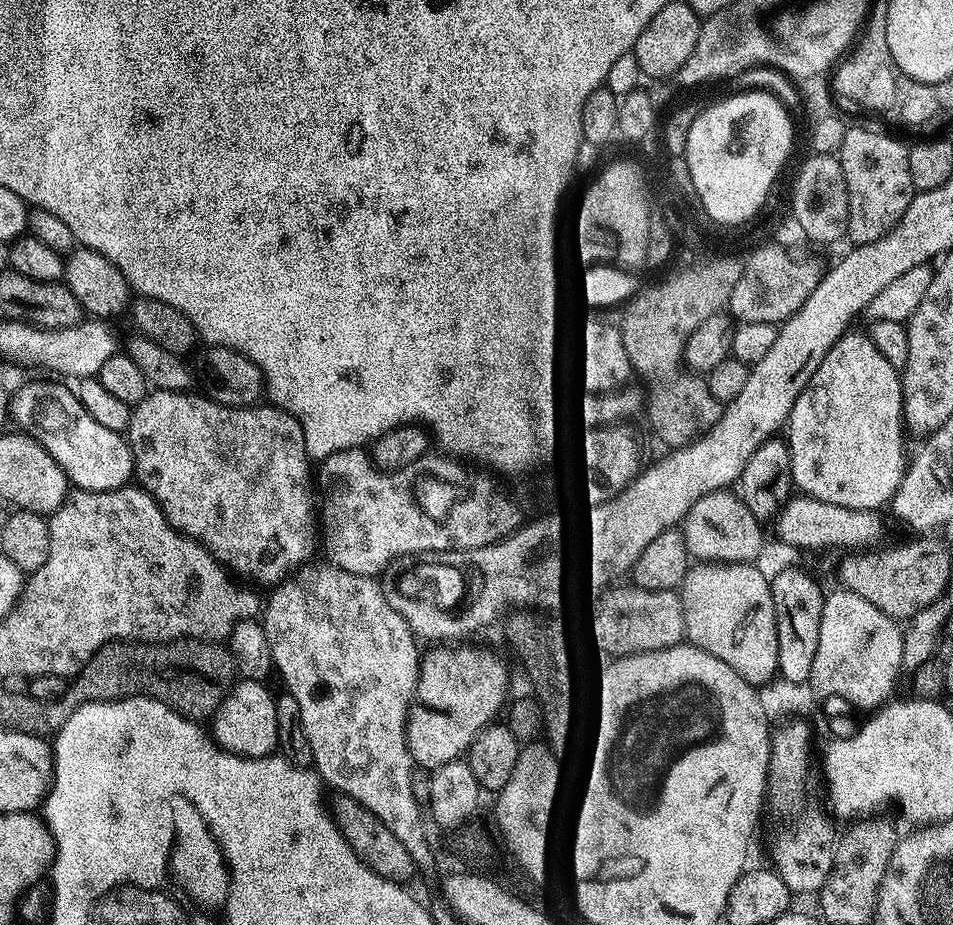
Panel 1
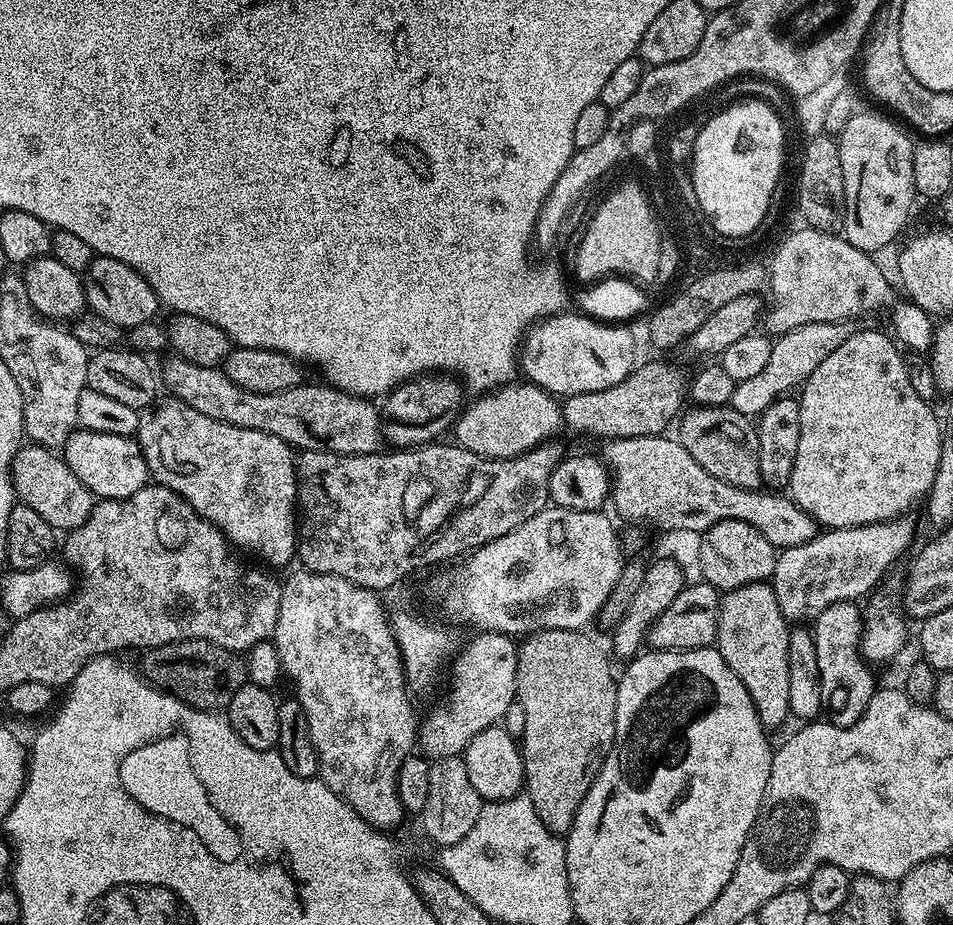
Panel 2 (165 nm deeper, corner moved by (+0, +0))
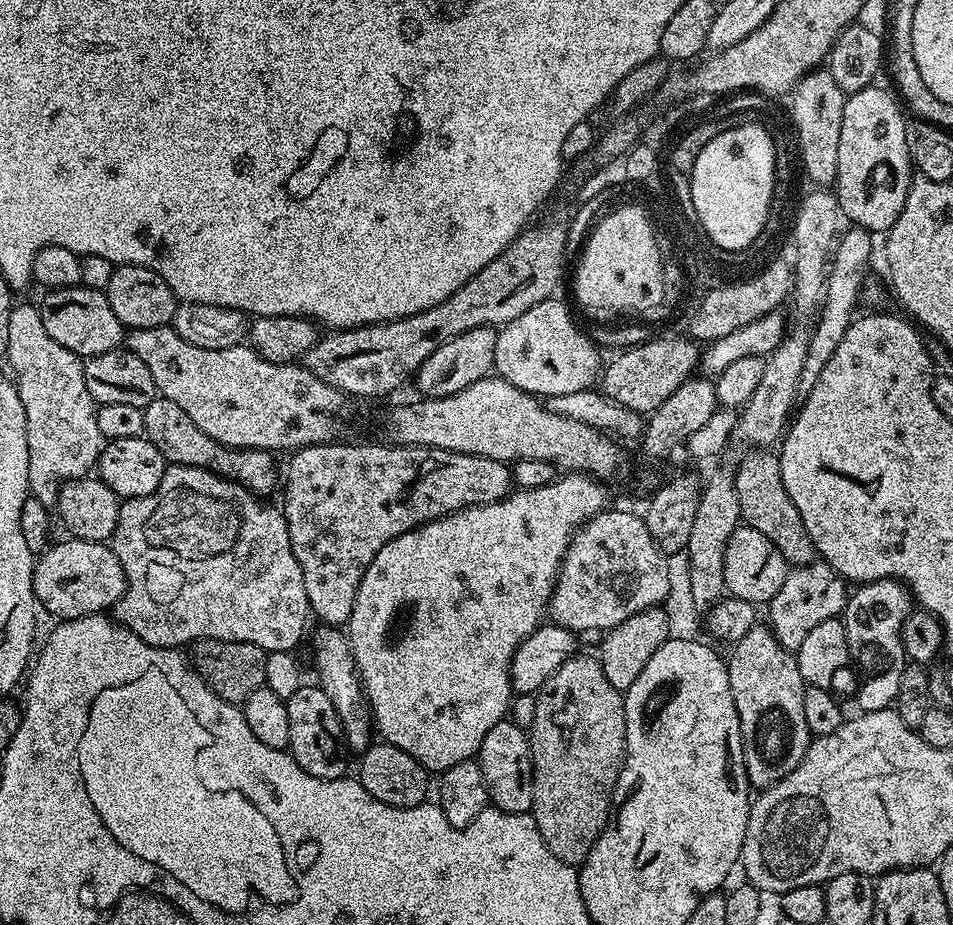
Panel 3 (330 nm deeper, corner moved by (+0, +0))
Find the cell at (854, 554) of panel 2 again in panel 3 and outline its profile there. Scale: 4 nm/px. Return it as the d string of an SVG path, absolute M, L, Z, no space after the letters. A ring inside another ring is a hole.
M823 562L793 567L786 582L782 582L778 594L774 594L774 598L766 605L767 627L771 628L774 638L778 638L781 646L794 654L802 646L806 634L810 634L810 630L814 630L818 622L837 619L843 613L850 595L849 589L846 590L844 587L845 581L837 576L830 565Z

